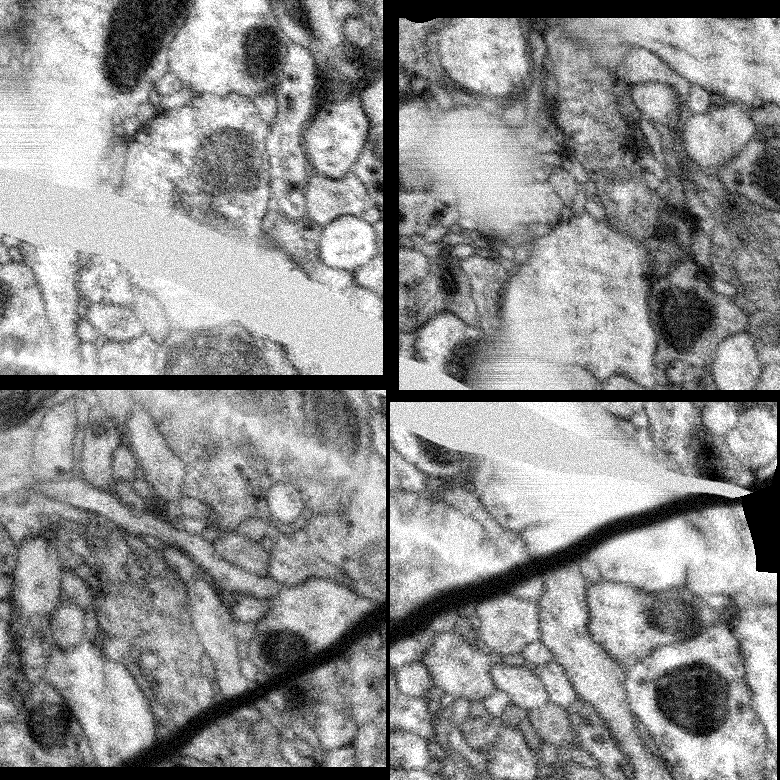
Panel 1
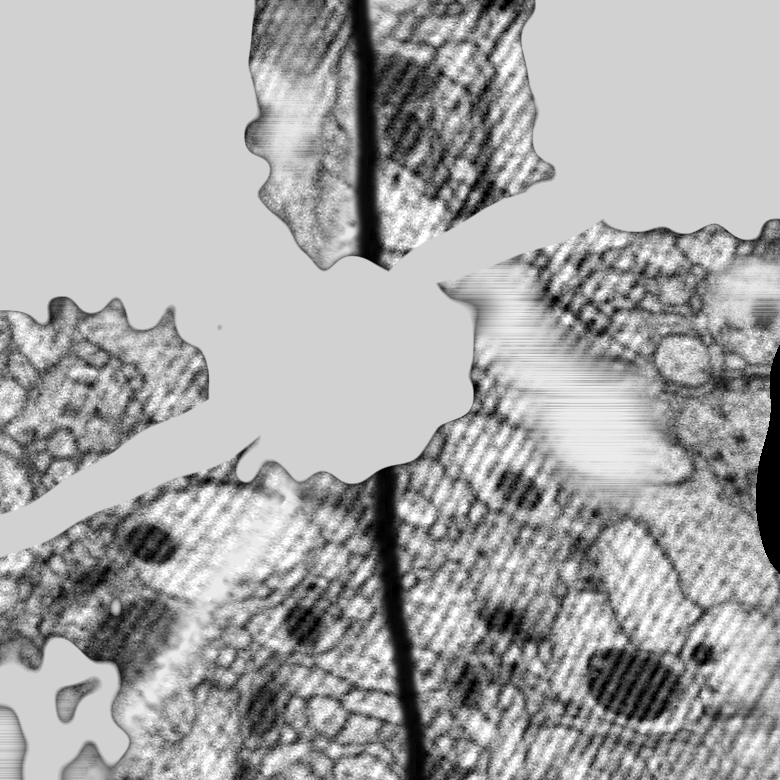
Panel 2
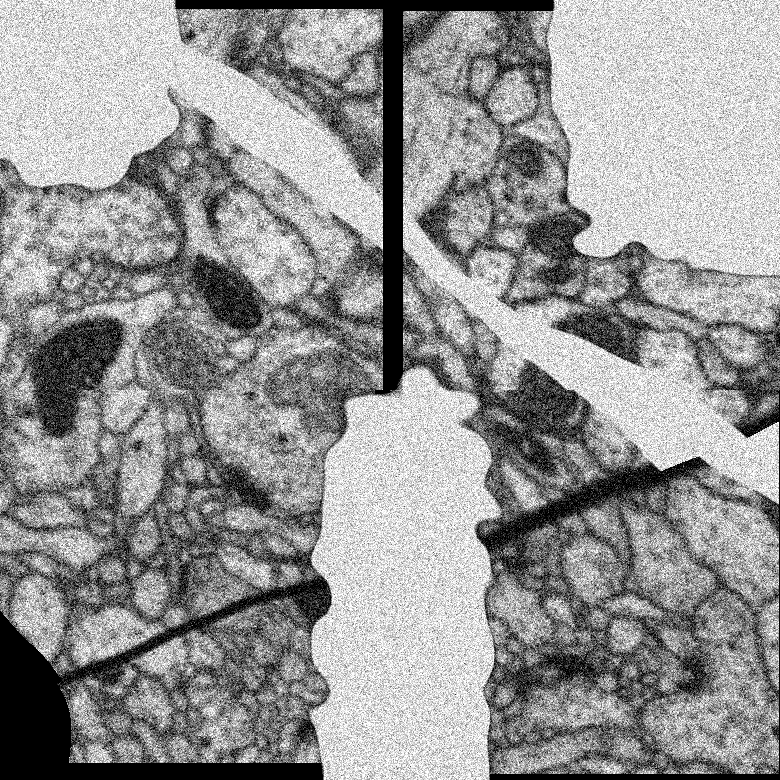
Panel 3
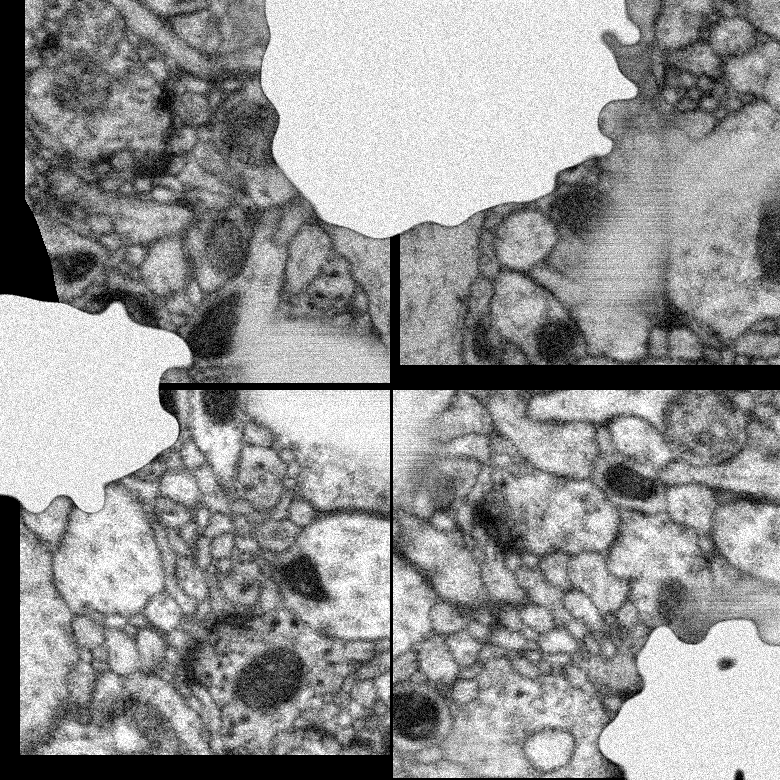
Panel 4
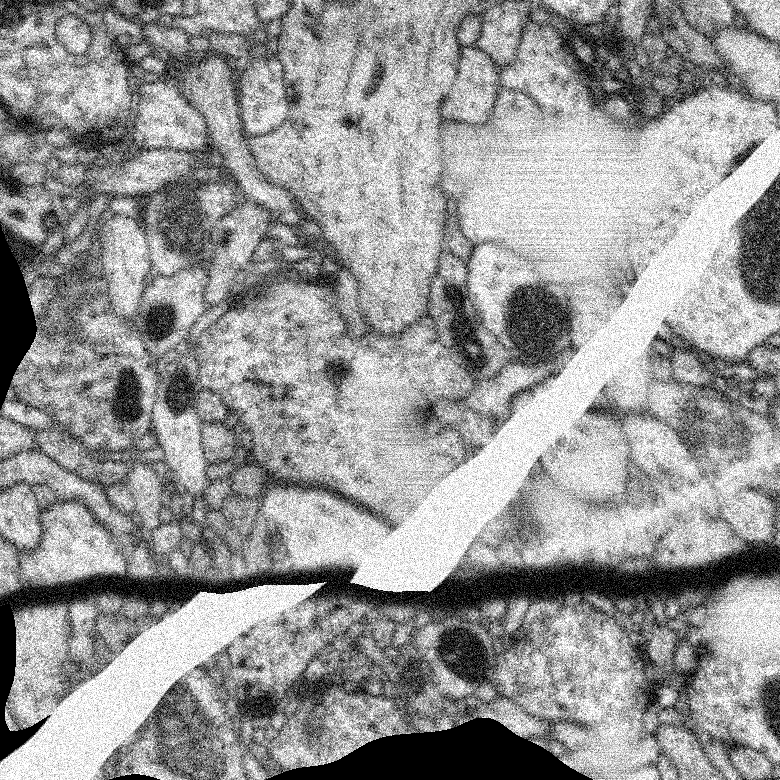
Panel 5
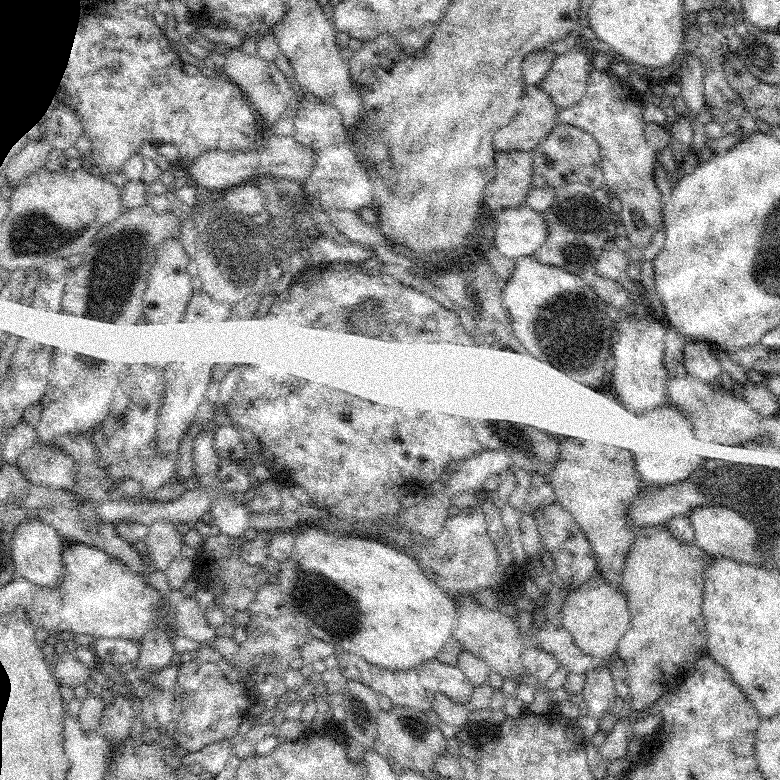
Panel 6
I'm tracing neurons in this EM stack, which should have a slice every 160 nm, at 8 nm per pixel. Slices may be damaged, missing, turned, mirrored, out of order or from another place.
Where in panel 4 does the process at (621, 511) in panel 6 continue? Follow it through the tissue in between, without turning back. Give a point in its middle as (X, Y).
(568, 450)

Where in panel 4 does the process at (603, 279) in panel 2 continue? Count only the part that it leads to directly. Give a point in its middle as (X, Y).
(756, 346)

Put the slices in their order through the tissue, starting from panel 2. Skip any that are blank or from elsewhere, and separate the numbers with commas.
2, 4, 5, 6, 3, 1

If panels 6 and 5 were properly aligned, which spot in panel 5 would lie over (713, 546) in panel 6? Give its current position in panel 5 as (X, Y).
(758, 541)

